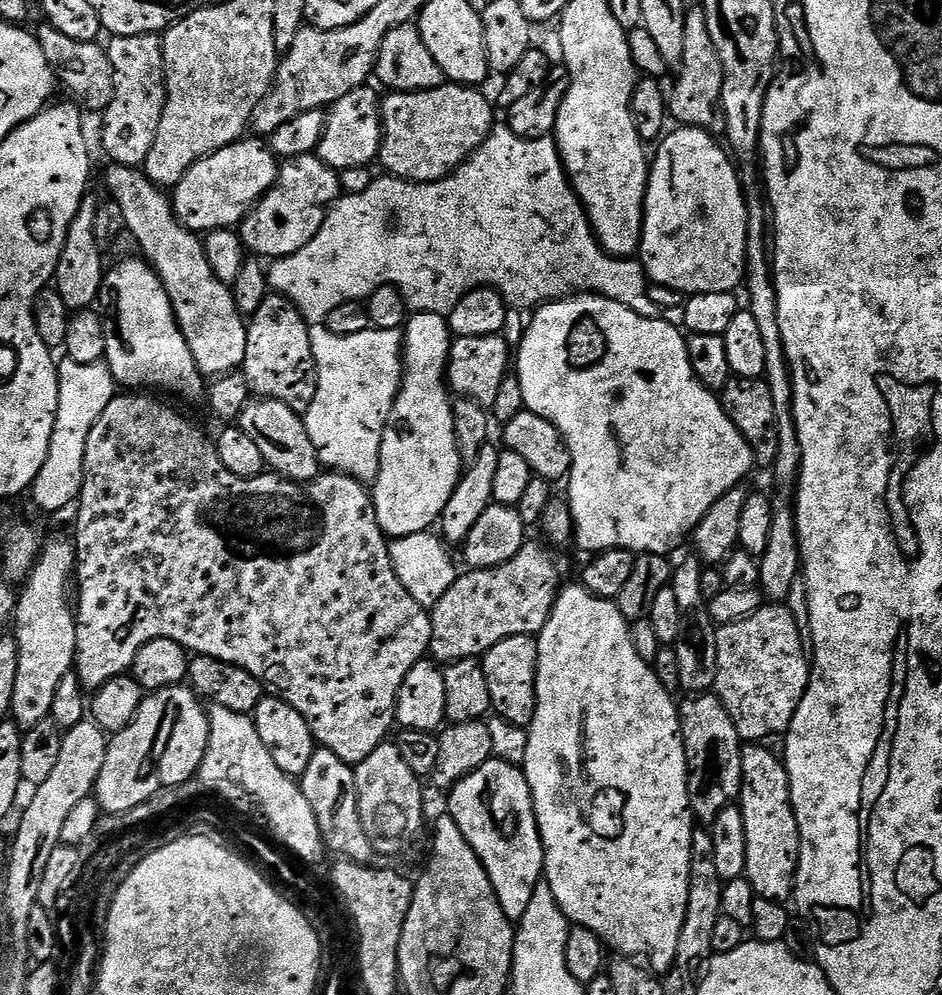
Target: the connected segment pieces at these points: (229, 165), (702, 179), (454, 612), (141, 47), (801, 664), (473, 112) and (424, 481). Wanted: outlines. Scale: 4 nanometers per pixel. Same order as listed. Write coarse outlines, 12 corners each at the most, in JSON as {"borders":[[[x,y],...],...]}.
{"borders":[[[241,138],[171,193],[192,233],[232,230],[276,184],[278,157]],[[676,126],[651,157],[653,285],[731,292],[748,211],[729,149]],[[551,547],[457,575],[433,661],[539,637],[565,583]],[[156,34],[106,47],[114,98],[102,112],[104,152],[140,166],[166,106]],[[791,609],[712,640],[741,741],[785,733],[811,683]],[[481,89],[382,100],[383,171],[451,176],[492,133]],[[409,315],[371,489],[385,537],[427,532],[462,475],[450,333]]]}

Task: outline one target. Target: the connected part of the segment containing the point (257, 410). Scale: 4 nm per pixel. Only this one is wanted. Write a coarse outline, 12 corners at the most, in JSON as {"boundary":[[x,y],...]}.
{"boundary":[[253,399],[238,426],[275,475],[306,484],[322,465],[303,415]]}

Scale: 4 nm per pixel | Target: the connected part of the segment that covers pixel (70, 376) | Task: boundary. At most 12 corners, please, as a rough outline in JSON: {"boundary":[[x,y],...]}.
{"boundary":[[107,363],[58,364],[58,414],[30,497],[77,503],[86,442],[117,395]]}

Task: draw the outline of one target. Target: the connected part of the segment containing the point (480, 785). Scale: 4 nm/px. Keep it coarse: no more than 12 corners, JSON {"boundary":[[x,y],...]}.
{"boundary":[[490,759],[447,796],[518,922],[544,874],[523,767]]}

